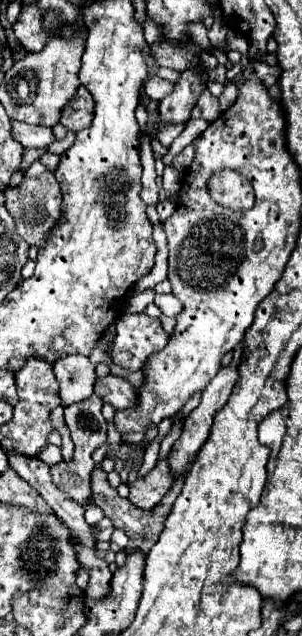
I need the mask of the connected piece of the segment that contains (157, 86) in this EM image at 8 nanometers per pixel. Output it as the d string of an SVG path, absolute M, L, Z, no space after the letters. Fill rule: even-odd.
M152 76L144 84L144 92L152 100L162 100L166 94L172 92L172 88L174 88L174 84L168 82L168 80L164 80L164 78L160 78L160 76Z

